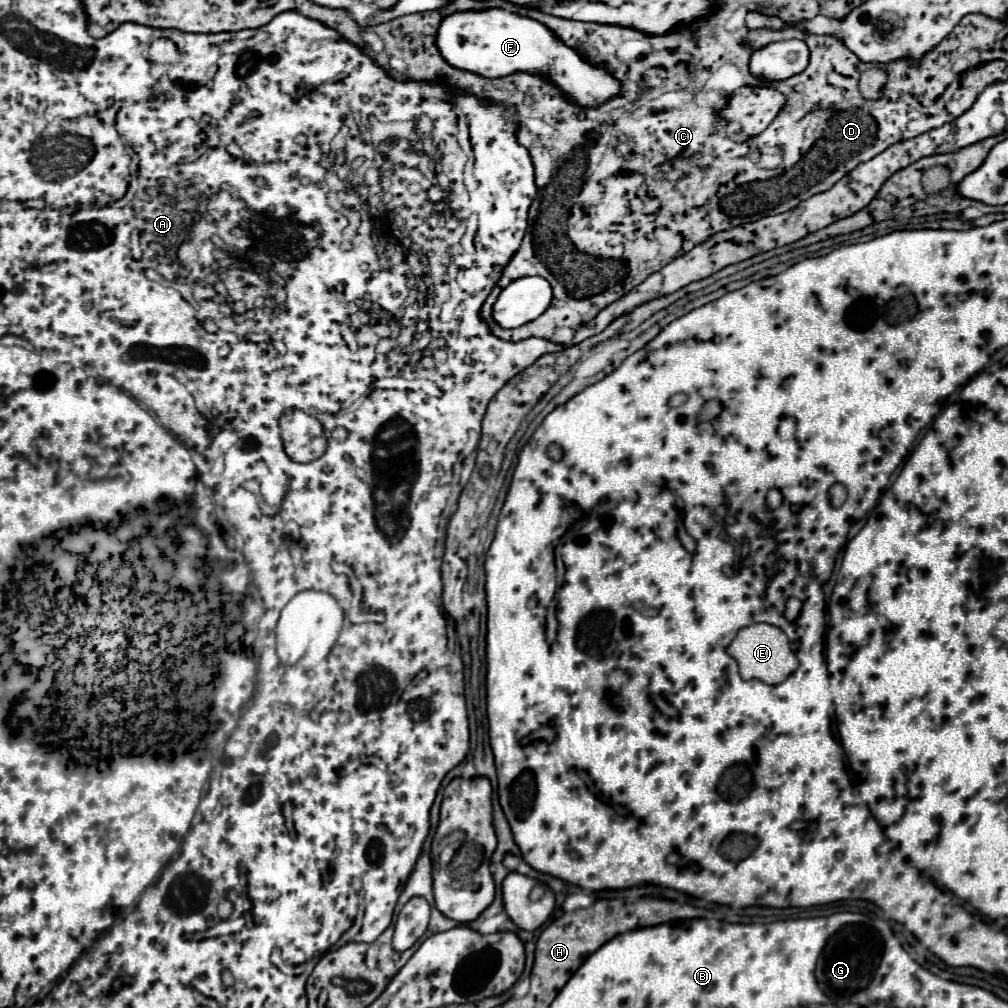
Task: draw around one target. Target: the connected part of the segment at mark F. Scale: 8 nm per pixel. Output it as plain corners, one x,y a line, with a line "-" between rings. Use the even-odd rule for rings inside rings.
503,9
457,11
447,15
437,31
437,49
451,67
475,71
489,79
515,71
547,75
547,79
551,79
567,99
575,99
579,107
599,107
599,103
607,103
607,99
613,99
621,91
621,81
615,79
603,63
589,63
585,55
567,47
543,23

